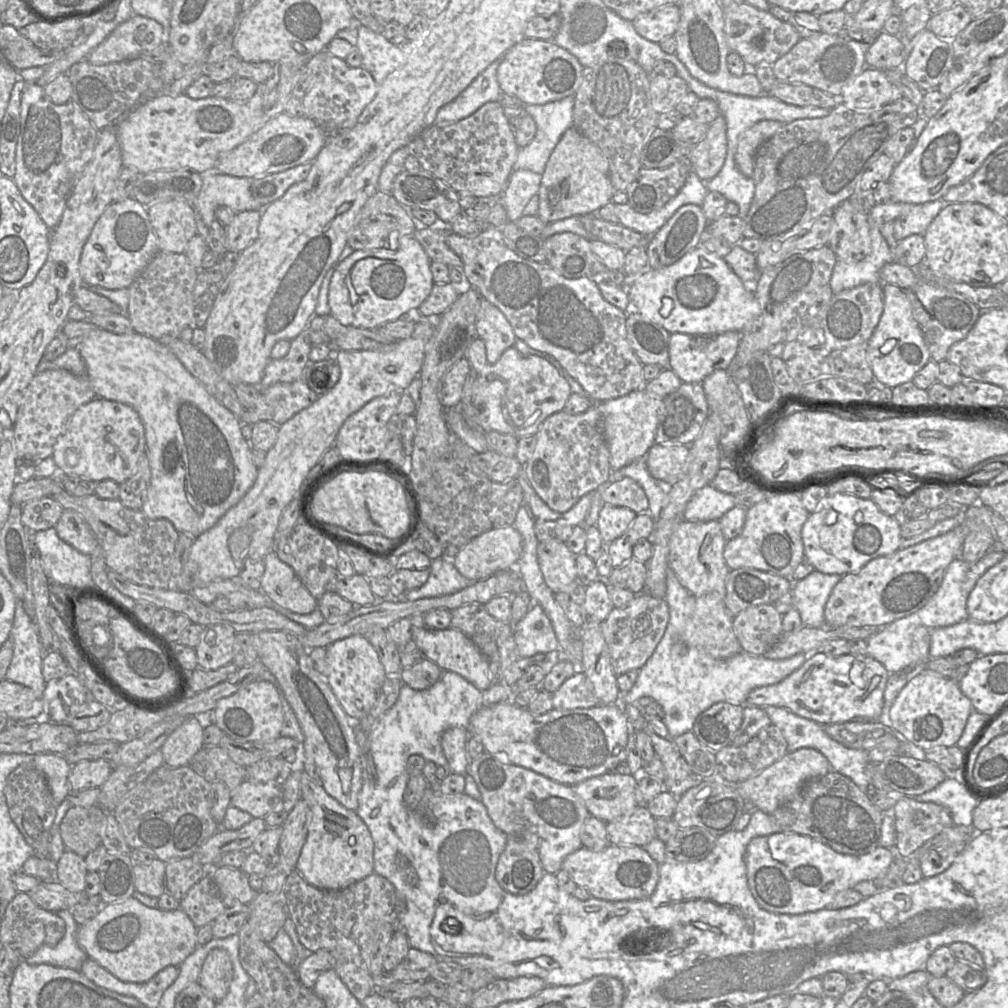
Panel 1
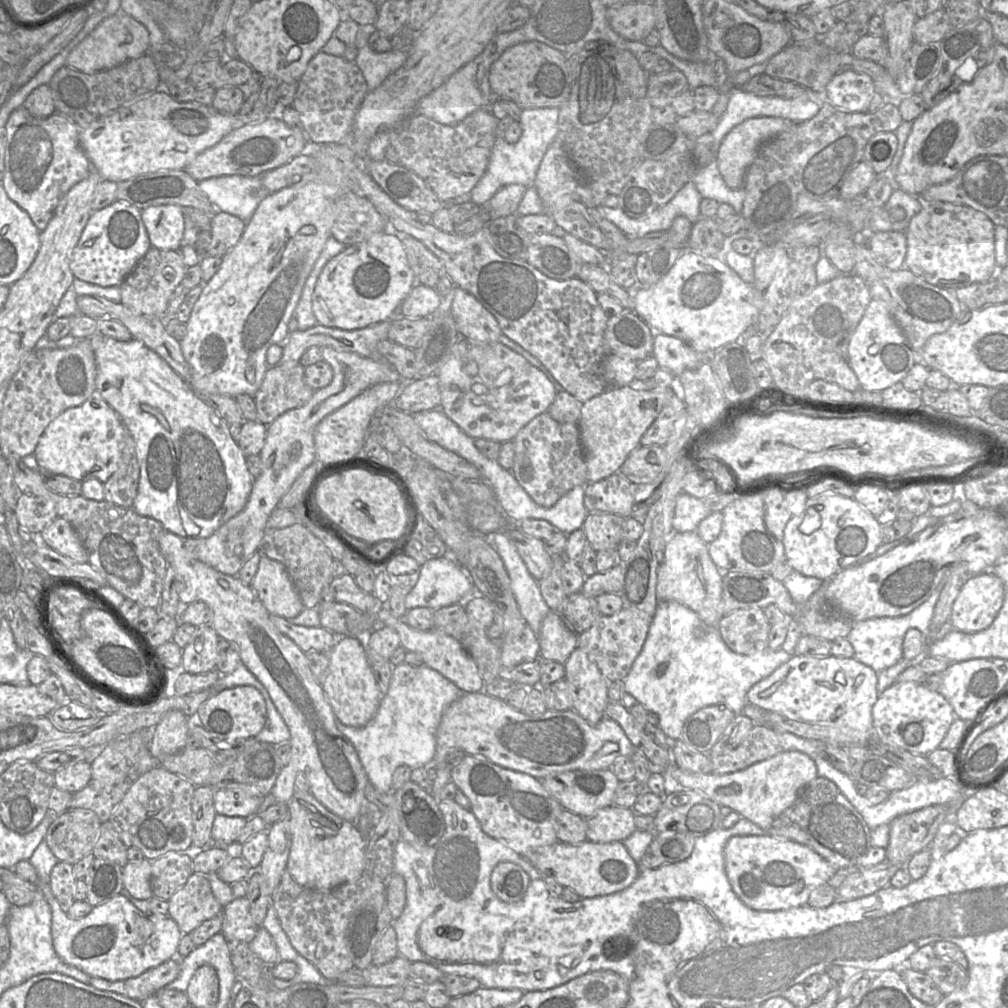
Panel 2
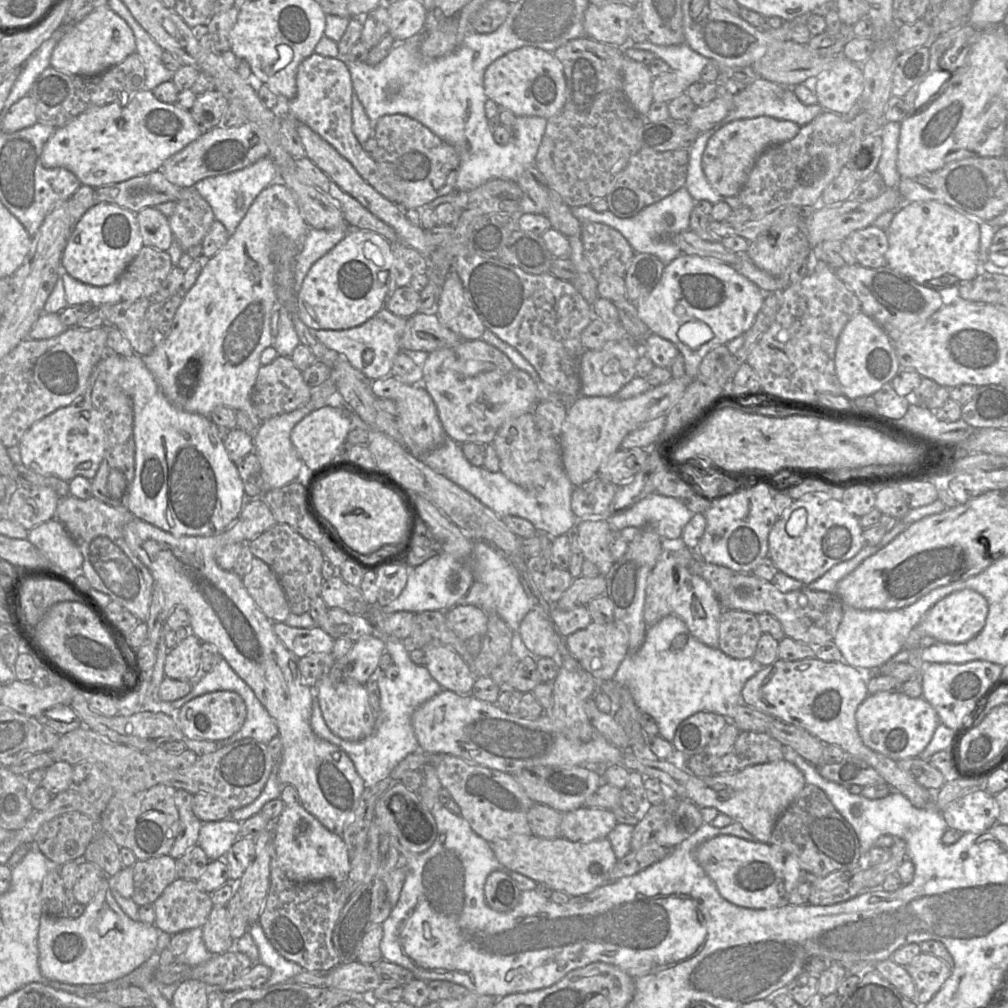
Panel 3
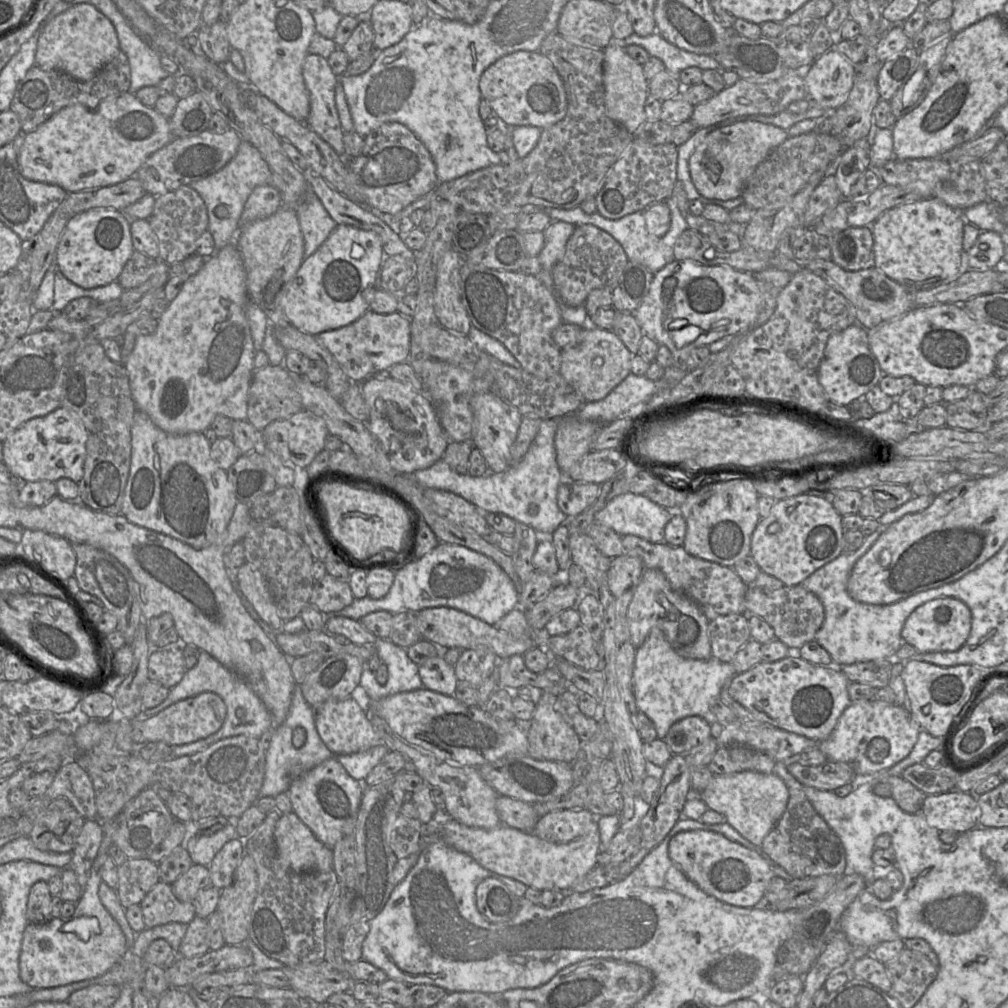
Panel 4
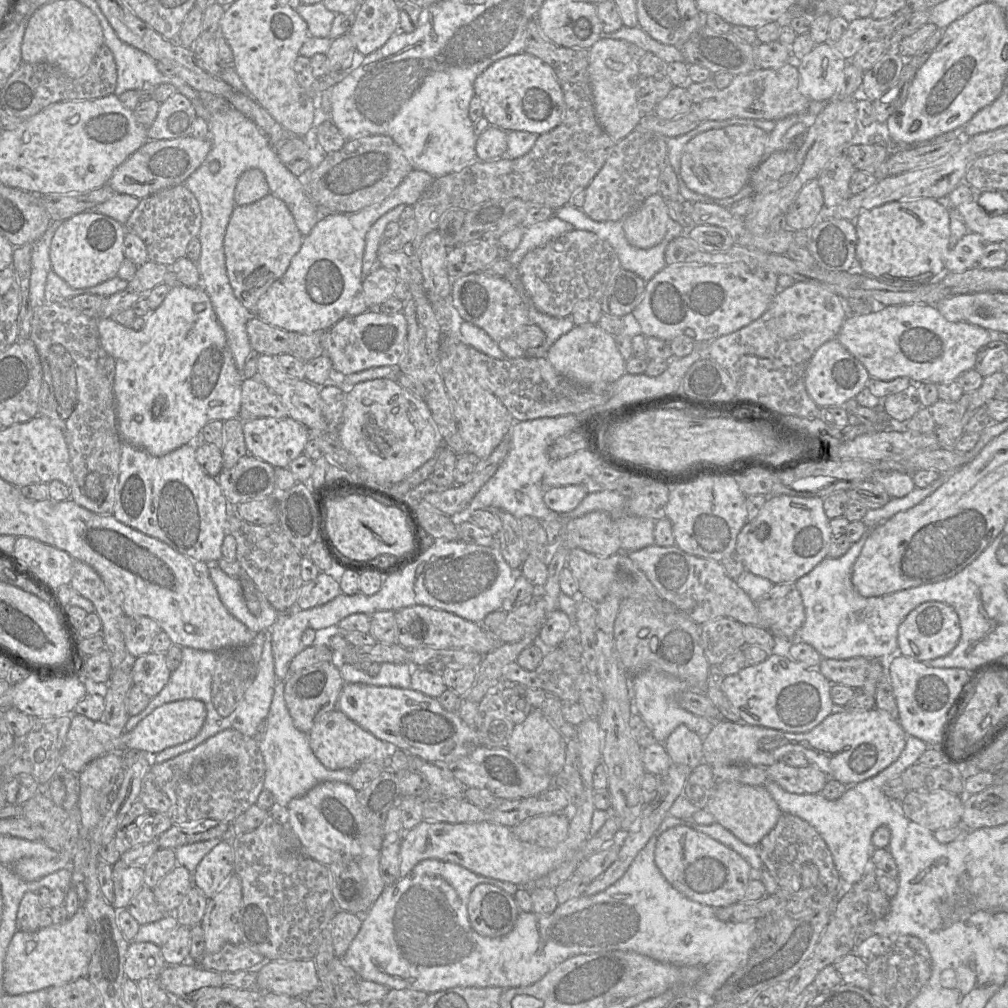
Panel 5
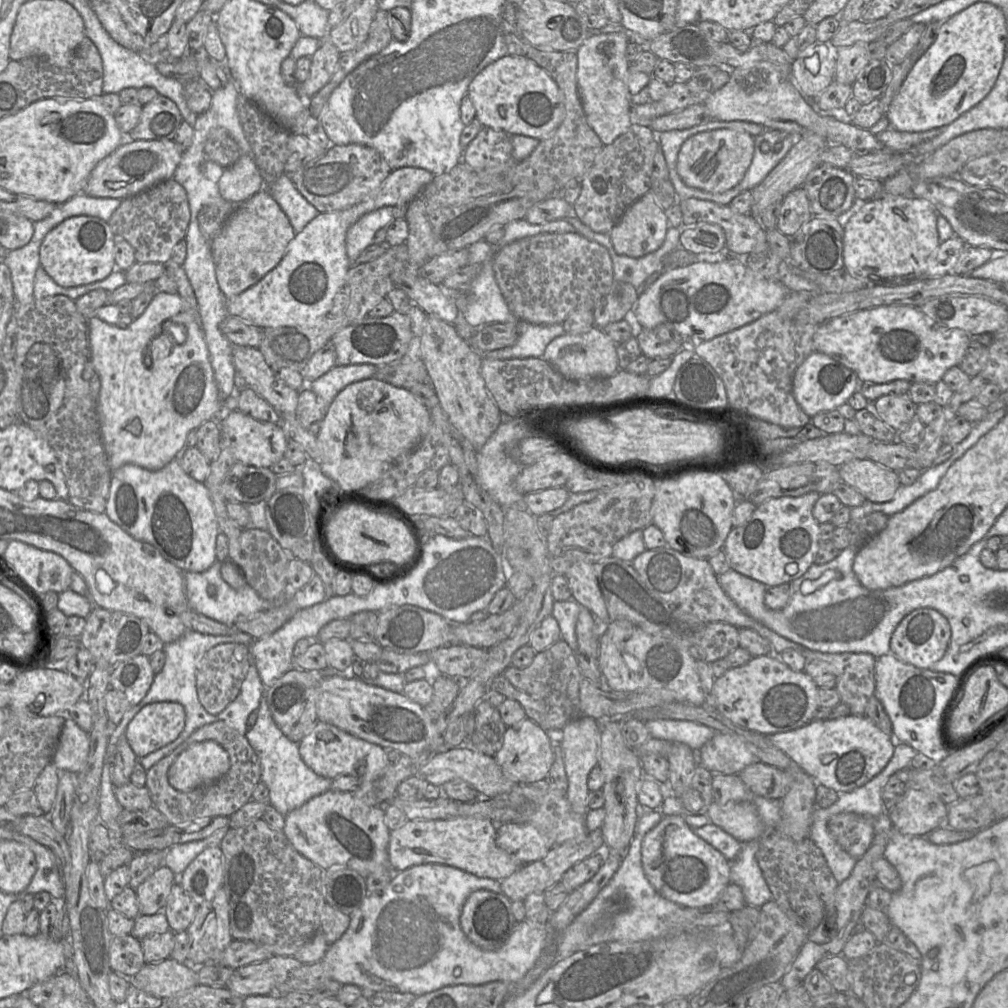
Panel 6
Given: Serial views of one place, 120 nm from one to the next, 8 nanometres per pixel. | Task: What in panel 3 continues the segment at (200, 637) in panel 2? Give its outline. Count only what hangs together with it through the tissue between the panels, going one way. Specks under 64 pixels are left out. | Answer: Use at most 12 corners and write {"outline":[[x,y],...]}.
{"outline":[[190,632],[168,651],[165,677],[195,681],[202,642]]}

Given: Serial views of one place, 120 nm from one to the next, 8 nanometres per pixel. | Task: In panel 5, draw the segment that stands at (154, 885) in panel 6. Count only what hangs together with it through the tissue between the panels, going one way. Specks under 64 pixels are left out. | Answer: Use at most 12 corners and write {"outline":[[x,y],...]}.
{"outline":[[177,865],[152,890],[173,913],[193,887],[192,872]]}

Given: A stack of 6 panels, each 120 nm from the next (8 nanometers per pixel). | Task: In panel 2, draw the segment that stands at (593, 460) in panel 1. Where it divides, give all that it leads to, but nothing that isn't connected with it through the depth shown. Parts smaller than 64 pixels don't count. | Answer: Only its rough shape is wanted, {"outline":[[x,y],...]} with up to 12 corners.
{"outline":[[544,412],[512,441],[511,472],[551,507],[588,483],[577,423]]}

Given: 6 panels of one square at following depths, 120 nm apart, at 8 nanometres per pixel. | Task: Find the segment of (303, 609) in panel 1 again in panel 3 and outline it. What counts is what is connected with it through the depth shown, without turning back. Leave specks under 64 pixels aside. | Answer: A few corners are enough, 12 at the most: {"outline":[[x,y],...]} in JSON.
{"outline":[[253,558],[242,582],[272,622],[291,614],[272,569]]}

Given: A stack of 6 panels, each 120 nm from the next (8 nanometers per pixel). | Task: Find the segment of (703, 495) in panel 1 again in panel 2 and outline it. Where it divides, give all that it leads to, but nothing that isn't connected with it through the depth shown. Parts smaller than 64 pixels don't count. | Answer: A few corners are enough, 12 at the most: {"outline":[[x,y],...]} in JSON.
{"outline":[[682,492],[673,531],[696,531],[711,511],[702,499]]}

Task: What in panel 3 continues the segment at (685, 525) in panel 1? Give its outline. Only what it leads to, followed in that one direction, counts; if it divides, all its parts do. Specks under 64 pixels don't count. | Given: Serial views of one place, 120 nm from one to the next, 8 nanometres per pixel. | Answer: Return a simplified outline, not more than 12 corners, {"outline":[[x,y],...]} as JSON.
{"outline":[[661,551],[647,579],[644,620],[667,615],[717,648],[723,608],[689,570],[695,552]]}

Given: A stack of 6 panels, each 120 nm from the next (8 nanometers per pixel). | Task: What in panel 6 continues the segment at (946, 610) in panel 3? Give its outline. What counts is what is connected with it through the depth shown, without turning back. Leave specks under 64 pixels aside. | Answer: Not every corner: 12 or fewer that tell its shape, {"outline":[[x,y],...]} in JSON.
{"outline":[[933,608],[906,615],[890,654],[929,669],[945,654],[948,620]]}

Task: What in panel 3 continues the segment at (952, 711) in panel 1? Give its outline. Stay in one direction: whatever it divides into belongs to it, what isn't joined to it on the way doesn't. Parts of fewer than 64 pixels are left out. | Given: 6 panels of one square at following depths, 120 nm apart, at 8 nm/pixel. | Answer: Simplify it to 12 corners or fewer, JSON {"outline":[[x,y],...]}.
{"outline":[[868,695],[855,718],[863,743],[917,758],[940,724],[923,697]]}

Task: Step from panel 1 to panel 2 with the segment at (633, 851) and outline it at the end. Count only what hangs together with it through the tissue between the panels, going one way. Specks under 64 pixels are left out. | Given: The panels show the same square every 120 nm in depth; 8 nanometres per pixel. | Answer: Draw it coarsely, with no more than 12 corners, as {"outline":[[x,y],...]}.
{"outline":[[556,842],[527,860],[581,898],[629,887],[641,870],[622,842]]}

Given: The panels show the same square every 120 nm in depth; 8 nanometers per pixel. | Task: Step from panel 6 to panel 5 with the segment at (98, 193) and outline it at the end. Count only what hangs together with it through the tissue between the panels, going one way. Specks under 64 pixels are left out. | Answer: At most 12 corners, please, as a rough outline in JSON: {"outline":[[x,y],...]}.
{"outline":[[149,140],[106,185],[145,198],[183,184],[209,140]]}

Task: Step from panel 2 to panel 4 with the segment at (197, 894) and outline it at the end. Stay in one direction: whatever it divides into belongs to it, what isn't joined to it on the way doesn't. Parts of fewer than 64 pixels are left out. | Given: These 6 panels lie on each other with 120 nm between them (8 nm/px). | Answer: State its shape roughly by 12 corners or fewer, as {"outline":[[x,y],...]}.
{"outline":[[157,883],[139,905],[146,928],[189,924],[193,903]]}

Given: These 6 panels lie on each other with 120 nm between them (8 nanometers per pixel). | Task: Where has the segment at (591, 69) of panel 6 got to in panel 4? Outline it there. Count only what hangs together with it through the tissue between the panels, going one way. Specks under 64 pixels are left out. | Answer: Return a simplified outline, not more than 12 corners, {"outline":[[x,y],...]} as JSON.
{"outline":[[612,39],[603,49],[607,115],[633,136],[649,80]]}

